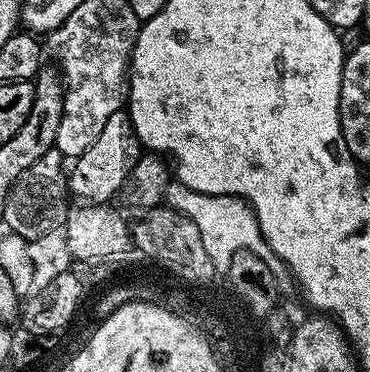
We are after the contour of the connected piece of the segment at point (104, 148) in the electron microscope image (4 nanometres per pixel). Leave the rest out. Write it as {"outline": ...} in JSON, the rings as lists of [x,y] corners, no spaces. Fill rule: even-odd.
{"outline":[[[122,111],[111,115],[111,119],[107,119],[107,124],[99,134],[99,139],[95,139],[95,143],[91,143],[91,147],[87,147],[87,151],[83,151],[83,155],[79,155],[72,162],[67,173],[70,194],[74,198],[81,197],[77,199],[82,202],[94,205],[112,202],[121,192],[129,172],[142,155],[143,146],[131,127],[128,112]]]}

